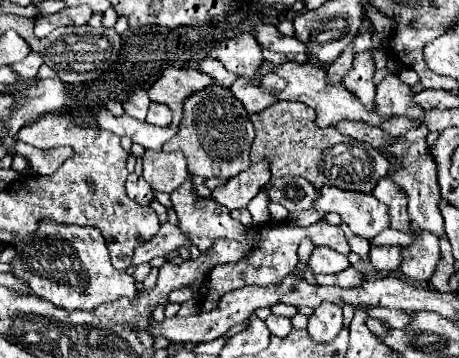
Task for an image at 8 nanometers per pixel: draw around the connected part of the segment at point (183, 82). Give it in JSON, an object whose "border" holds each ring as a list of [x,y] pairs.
{"border":[[[168,67],[146,93],[148,93],[150,101],[164,103],[172,109],[173,117],[169,127],[176,127],[180,123],[184,97],[188,97],[190,93],[196,93],[212,83],[214,83],[214,79],[210,79],[206,73],[200,73],[194,69]]]}

